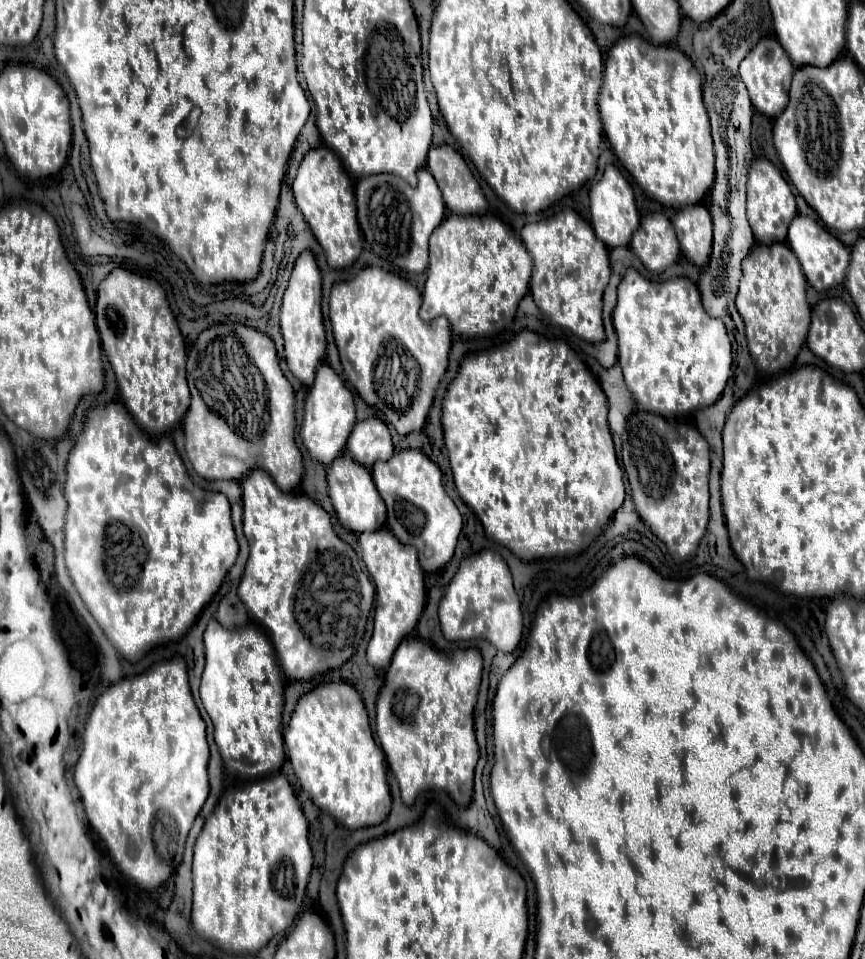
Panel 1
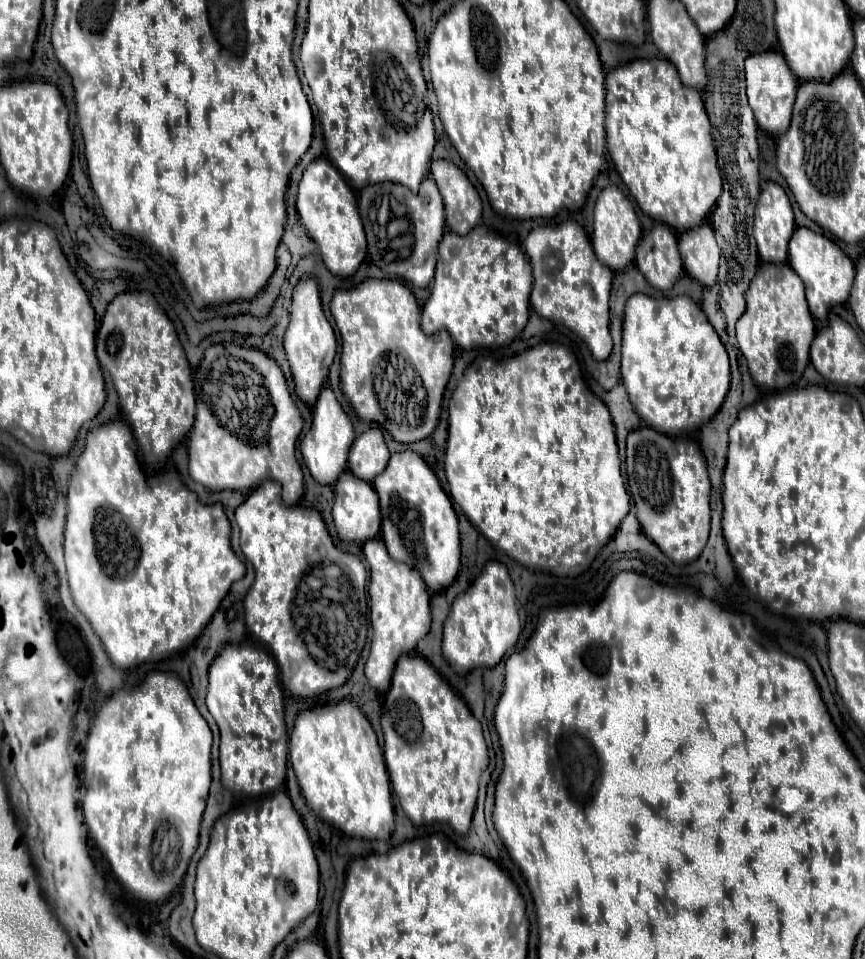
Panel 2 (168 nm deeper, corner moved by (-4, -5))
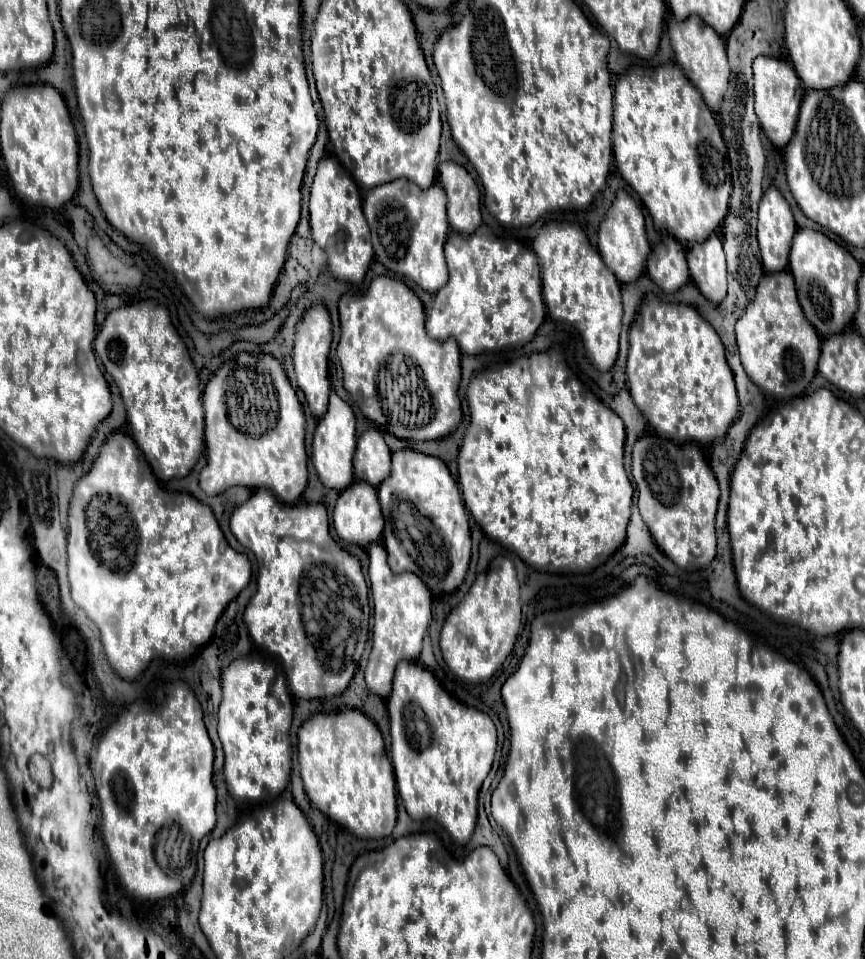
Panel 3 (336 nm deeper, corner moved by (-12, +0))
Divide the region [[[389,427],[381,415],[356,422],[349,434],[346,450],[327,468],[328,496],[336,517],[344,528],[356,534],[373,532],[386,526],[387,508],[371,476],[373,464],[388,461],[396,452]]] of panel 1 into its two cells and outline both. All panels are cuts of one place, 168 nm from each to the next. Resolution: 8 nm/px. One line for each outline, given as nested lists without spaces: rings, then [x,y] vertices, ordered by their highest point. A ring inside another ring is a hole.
[[[381,415],[356,422],[349,434],[346,452],[363,467],[372,469],[379,461],[388,461],[396,452],[389,427]]]
[[[344,452],[327,468],[328,496],[333,503],[336,517],[344,528],[356,534],[373,532],[386,526],[387,508],[382,495],[377,491],[371,469],[357,463],[348,452]]]

